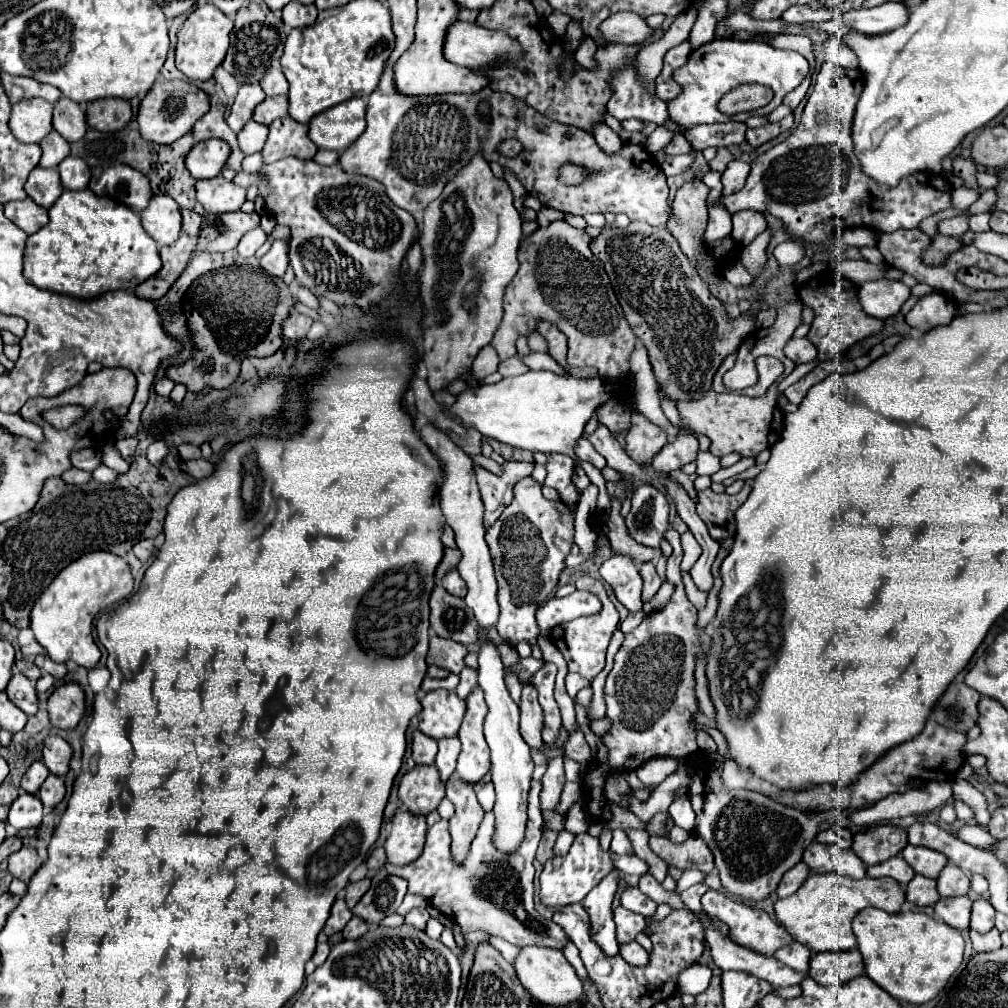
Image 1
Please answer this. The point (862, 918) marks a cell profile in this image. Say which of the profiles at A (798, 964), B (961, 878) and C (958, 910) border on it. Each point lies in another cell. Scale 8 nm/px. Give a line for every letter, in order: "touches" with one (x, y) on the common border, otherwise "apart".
A: apart
B: apart
C: touches (947, 923)

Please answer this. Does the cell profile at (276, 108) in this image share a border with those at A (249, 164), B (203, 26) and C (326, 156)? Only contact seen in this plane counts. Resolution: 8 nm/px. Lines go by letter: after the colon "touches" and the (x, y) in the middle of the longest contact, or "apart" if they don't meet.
A: apart
B: apart
C: apart

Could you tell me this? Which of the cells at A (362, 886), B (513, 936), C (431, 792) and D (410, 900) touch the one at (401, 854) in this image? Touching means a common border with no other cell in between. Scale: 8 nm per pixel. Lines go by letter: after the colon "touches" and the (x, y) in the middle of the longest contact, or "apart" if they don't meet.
A: apart
B: touches (417, 857)
C: touches (412, 812)
D: apart

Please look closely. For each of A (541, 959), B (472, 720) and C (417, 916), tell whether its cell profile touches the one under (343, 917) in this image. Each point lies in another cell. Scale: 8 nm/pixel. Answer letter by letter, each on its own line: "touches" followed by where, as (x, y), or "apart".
A: apart
B: apart
C: apart

